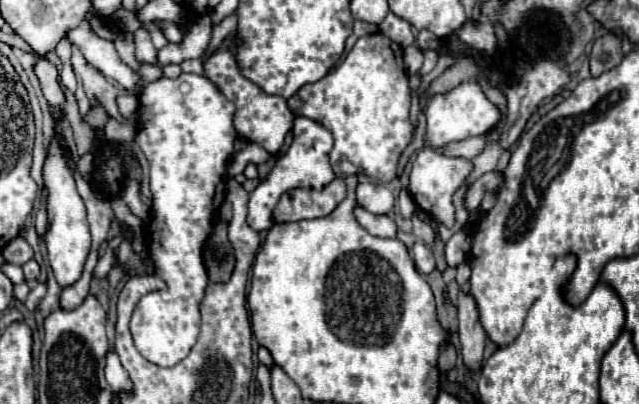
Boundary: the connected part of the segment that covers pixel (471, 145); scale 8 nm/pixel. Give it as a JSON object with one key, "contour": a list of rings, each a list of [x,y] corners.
{"contour":[[[484,136],[472,137],[464,141],[454,142],[444,148],[445,155],[450,157],[464,157],[472,159],[479,155],[486,146],[486,139]]]}

